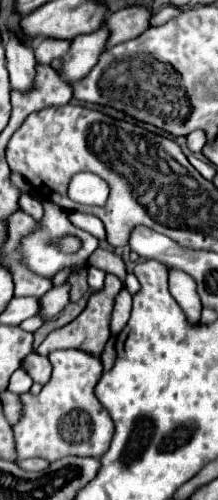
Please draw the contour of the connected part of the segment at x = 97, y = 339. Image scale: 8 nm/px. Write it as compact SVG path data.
M107 274L107 276L105 276L105 286L103 286L103 290L91 294L87 308L85 308L73 322L69 322L67 326L63 326L63 328L59 328L59 330L53 330L53 332L43 340L43 344L37 348L37 352L43 354L43 356L47 356L49 352L59 350L59 348L77 348L77 350L83 350L83 352L87 352L87 354L101 356L101 352L105 350L105 344L107 344L109 338L111 338L109 320L111 320L111 312L113 312L113 300L115 300L115 296L119 294L121 288L123 288L123 282L121 282L115 274Z

